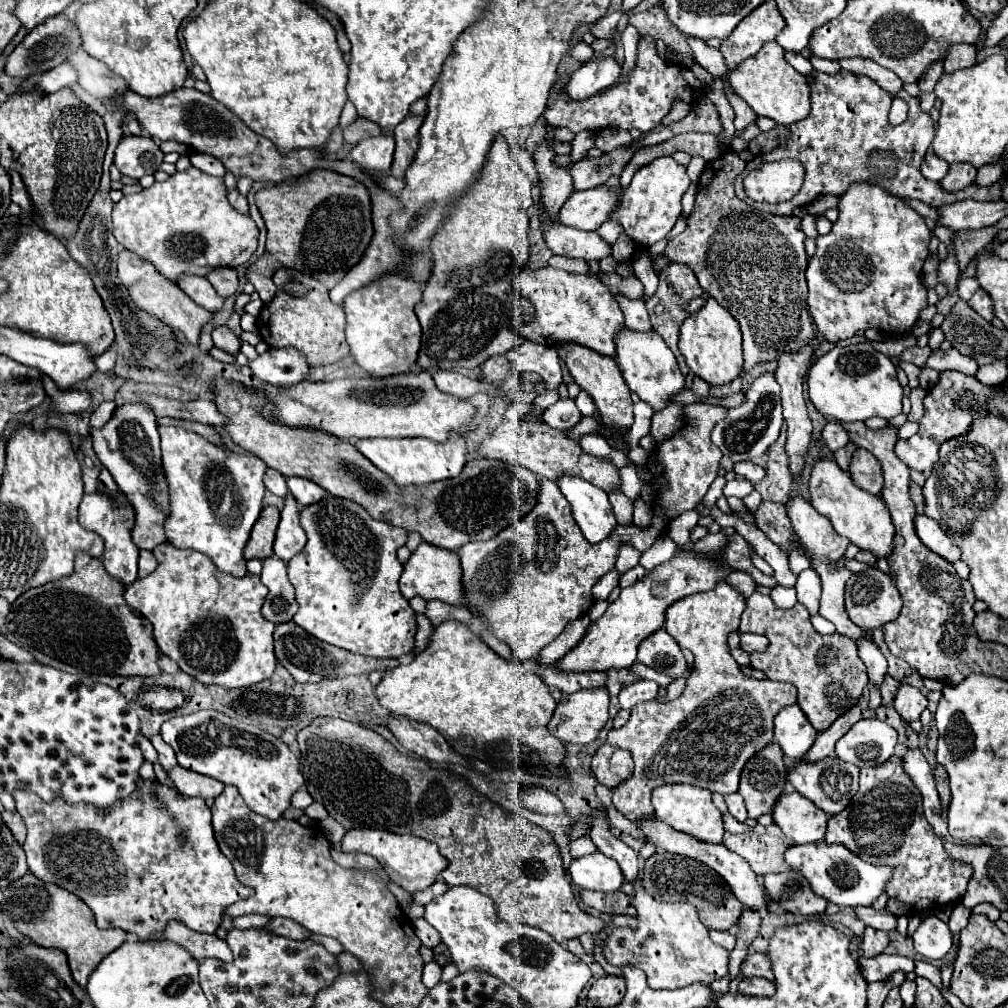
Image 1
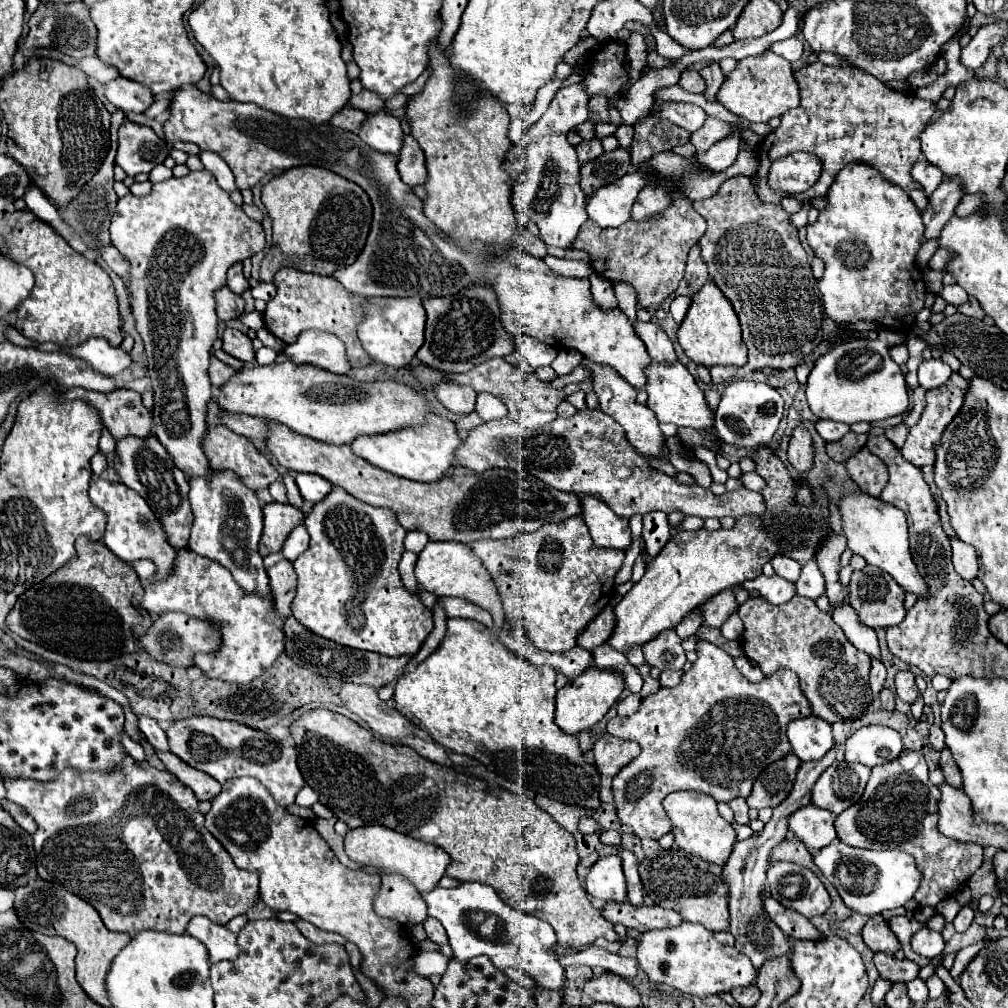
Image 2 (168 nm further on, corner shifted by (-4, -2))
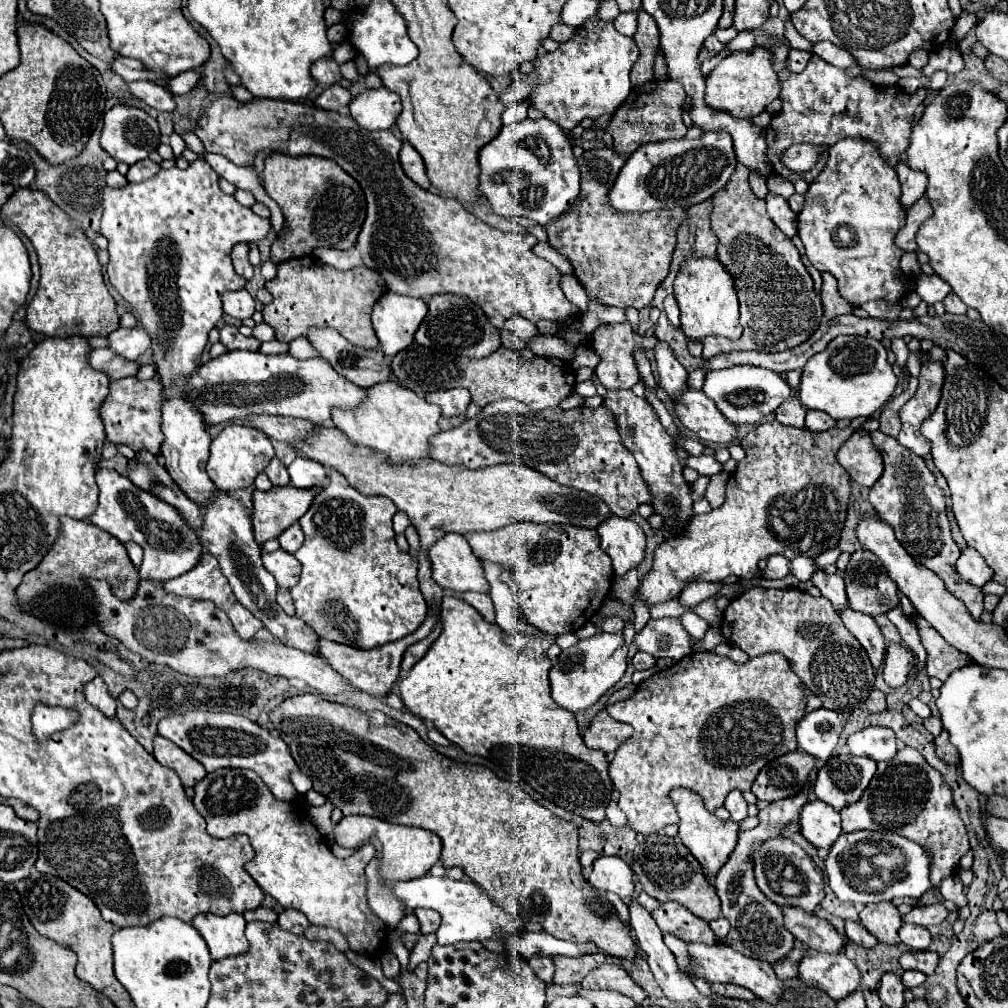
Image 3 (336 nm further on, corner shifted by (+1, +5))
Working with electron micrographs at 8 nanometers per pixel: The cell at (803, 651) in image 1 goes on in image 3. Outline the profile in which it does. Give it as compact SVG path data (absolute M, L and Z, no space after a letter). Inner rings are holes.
M751 587L729 603L721 631L729 643L743 649L749 657L769 651L783 653L803 685L821 697L823 707L837 713L855 711L873 689L875 669L865 649L845 629L841 617L825 597L813 597L801 589Z

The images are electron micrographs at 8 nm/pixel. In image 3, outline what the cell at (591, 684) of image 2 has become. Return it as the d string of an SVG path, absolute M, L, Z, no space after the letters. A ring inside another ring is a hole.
M601 633L579 639L573 647L563 649L549 671L551 695L567 711L579 713L593 705L607 689L611 689L627 669L627 645L623 633Z

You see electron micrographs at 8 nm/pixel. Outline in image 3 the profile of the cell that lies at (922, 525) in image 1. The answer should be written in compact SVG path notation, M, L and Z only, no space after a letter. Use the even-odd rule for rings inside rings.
M971 547L961 551L961 557L957 561L957 573L961 575L963 581L967 581L967 583L971 583L975 587L983 587L993 577L993 569Z

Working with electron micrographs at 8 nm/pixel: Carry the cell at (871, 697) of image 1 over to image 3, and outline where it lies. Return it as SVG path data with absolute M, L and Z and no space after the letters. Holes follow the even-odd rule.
M845 607L841 613L841 621L845 627L859 639L863 649L867 651L873 667L877 669L884 662L885 657L885 639L881 633L881 627L877 621L865 613L857 613L851 607Z

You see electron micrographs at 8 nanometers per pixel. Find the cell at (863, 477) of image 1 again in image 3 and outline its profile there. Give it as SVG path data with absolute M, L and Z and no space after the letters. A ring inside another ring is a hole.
M857 429L837 451L837 461L859 485L871 487L883 473L881 453L871 443L867 431Z

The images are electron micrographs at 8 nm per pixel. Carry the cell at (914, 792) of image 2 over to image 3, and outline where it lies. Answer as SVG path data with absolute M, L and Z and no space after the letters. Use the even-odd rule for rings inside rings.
M903 747L891 761L879 763L875 777L871 779L869 787L865 789L861 801L845 807L839 811L843 819L843 831L857 831L857 829L873 829L873 831L891 831L913 839L925 845L931 855L931 883L933 887L941 885L941 879L955 875L959 859L965 851L969 851L967 829L959 819L959 811L953 805L951 787L945 783L943 775L933 769L923 755L913 747Z

